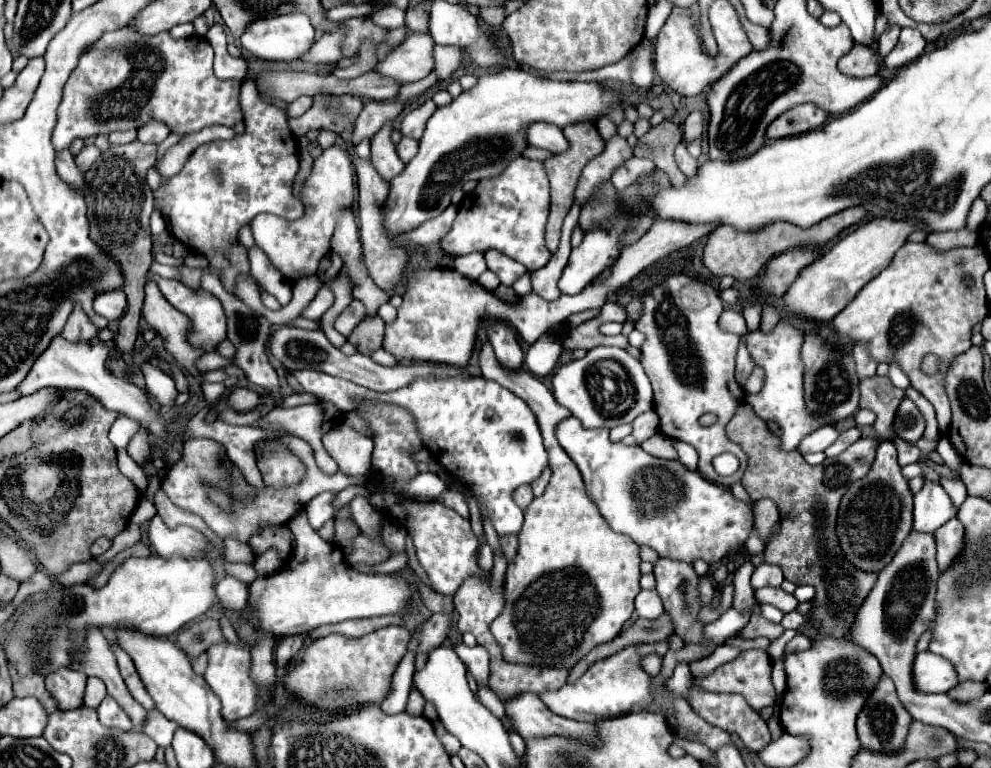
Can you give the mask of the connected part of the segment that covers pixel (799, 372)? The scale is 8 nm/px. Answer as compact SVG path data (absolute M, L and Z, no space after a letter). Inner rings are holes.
M780 321L770 333L754 331L746 339L746 347L754 365L762 367L766 373L762 391L758 395L746 395L746 401L754 407L760 419L776 421L776 425L780 427L784 451L794 451L802 437L820 429L820 425L814 425L814 421L810 421L810 415L806 413L806 401L802 397L802 377L804 377L804 365L800 357L802 341L804 333L788 321Z

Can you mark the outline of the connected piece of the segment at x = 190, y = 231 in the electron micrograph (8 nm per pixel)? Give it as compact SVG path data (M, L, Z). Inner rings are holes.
M214 23L206 39L214 49L216 77L242 81L240 103L246 131L232 141L214 141L198 147L184 169L160 185L154 197L162 205L166 225L170 221L172 235L184 245L202 251L210 264L217 267L222 264L220 281L226 291L234 293L238 275L250 273L247 249L236 239L240 227L248 225L260 213L272 213L290 221L300 219L304 213L304 205L292 195L294 177L298 173L298 141L288 127L286 113L260 99L254 79L248 79L246 61L226 51L224 29Z

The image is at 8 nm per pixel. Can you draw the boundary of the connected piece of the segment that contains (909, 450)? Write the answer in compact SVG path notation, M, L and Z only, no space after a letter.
M894 439L894 443L898 447L898 461L900 461L902 467L908 465L908 463L918 463L920 461L920 449L916 445L912 445L912 443L906 445L900 439Z

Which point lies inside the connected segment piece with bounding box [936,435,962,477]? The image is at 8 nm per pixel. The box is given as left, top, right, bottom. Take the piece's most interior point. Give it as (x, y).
(949, 455)

